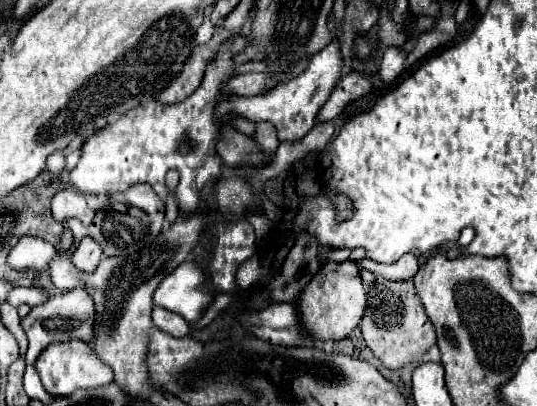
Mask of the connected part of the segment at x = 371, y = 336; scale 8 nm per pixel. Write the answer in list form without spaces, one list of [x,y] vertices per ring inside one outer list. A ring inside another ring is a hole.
[[[377,279],[375,287],[379,287],[377,295],[375,295],[375,289],[371,289],[369,307],[359,327],[365,343],[375,353],[375,357],[381,359],[381,363],[387,369],[401,369],[407,363],[421,359],[423,353],[435,345],[435,327],[425,315],[413,291],[413,279],[409,281]]]

